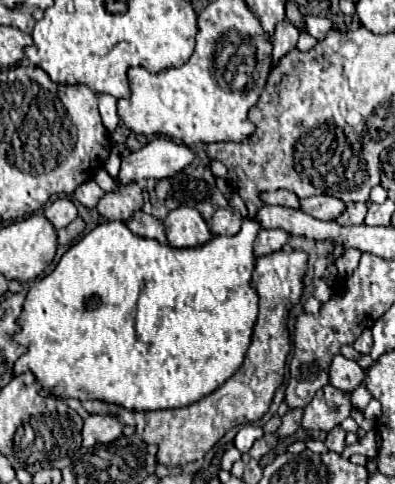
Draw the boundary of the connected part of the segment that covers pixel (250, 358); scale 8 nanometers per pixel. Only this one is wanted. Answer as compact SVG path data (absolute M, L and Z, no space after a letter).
M275 251L273 255L267 257L259 257L255 271L253 271L253 287L259 295L259 317L255 323L255 331L253 331L253 339L249 345L249 351L245 355L243 365L239 367L239 371L225 383L221 385L217 391L213 391L211 395L187 405L187 407L179 407L179 409L159 409L159 411L129 411L121 405L115 403L107 403L107 401L97 401L97 399L89 399L89 401L81 401L83 409L87 413L109 413L109 415L117 415L121 419L123 425L135 425L137 427L137 437L143 439L145 443L157 443L159 451L157 451L157 461L163 465L179 465L179 463L191 463L201 459L229 429L245 425L245 423L255 423L259 421L267 411L269 405L273 401L273 395L277 391L277 387L283 383L283 373L285 373L285 361L287 355L291 351L291 341L289 341L289 329L287 329L287 317L289 317L289 309L295 307L301 301L303 289L305 289L305 273L307 273L307 261L309 261L309 253L305 251Z

